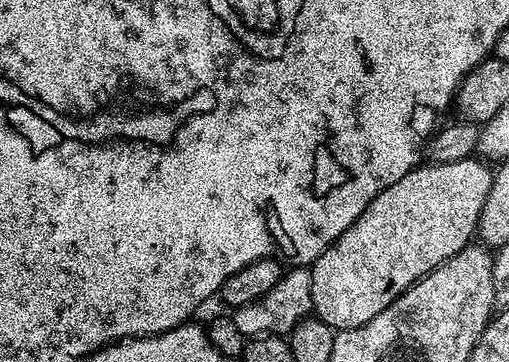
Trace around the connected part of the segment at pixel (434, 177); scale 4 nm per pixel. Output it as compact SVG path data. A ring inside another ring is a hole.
M476 156L453 162L432 162L417 166L402 180L398 180L398 184L390 184L390 188L378 192L378 196L374 196L374 200L366 208L366 212L362 212L362 216L358 216L358 220L354 220L354 224L350 228L346 228L346 232L342 232L342 236L338 236L338 240L334 240L334 244L330 244L326 248L326 252L322 252L322 256L318 256L312 263L310 267L312 271L312 309L315 317L324 321L336 332L358 328L362 324L366 324L366 320L374 320L374 316L378 316L378 312L382 312L382 308L386 308L391 302L398 300L398 296L406 293L419 278L425 278L431 270L453 258L459 250L463 250L477 237L482 206L486 204L486 198L490 196L493 175L493 167Z

